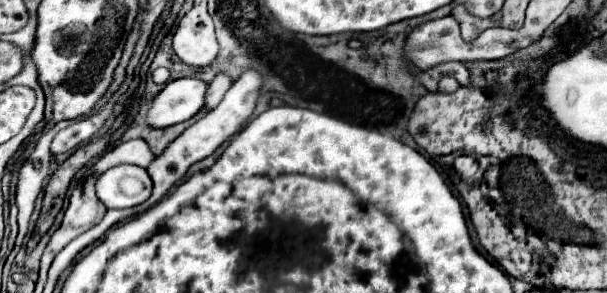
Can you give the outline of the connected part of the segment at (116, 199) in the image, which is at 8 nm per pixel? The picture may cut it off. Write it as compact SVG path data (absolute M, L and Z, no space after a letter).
M115 166L99 176L97 196L107 208L133 208L151 196L153 182L145 168Z

